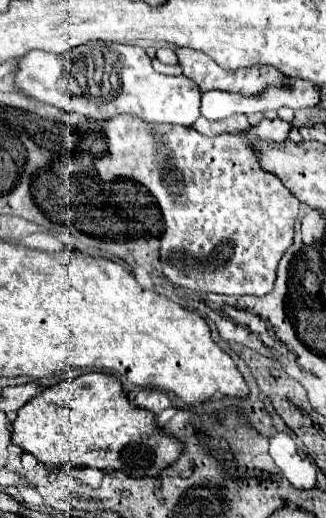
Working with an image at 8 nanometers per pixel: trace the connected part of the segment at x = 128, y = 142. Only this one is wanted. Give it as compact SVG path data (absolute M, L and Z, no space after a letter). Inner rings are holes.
M119 115L105 121L103 137L107 139L109 155L97 159L95 167L103 181L119 183L123 195L135 195L139 199L139 205L157 205L161 209L165 221L165 233L161 235L161 265L165 277L171 283L205 293L261 297L273 291L277 265L293 243L299 201L285 189L285 185L281 185L281 181L277 181L277 177L265 173L259 167L257 157L239 136L283 141L287 139L287 131L291 129L291 125L292 120L275 117L263 119L259 125L242 135L205 137L193 127L185 129L183 125L149 125L147 121L137 121L137 117Z

